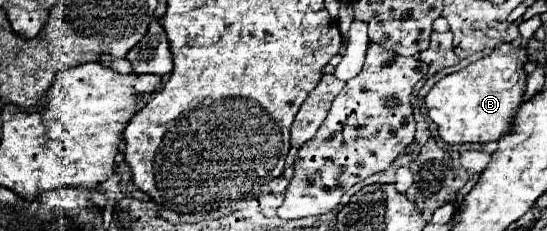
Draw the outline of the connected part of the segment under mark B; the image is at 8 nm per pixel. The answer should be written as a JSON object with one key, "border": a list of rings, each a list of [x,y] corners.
{"border":[[[511,44],[497,46],[489,56],[469,64],[467,68],[443,76],[425,96],[425,106],[429,118],[437,124],[439,136],[447,144],[465,144],[465,142],[491,142],[499,140],[503,134],[509,132],[509,118],[515,114],[515,108],[521,104],[521,96],[525,92],[525,70],[523,64],[527,62],[527,50],[515,48]]]}

